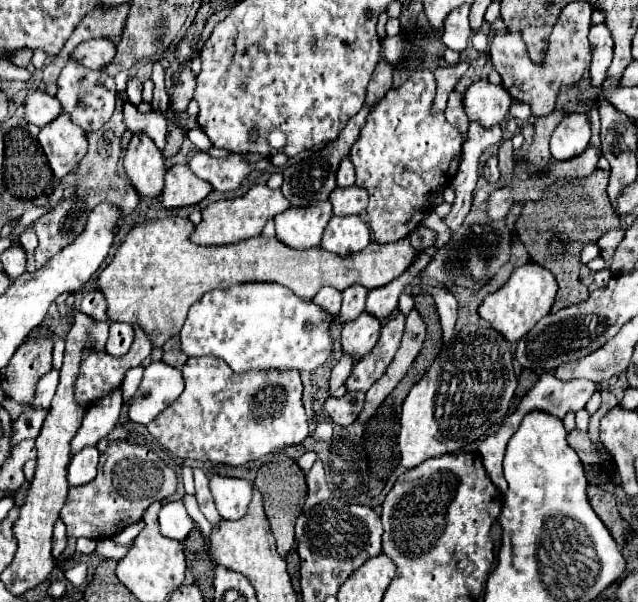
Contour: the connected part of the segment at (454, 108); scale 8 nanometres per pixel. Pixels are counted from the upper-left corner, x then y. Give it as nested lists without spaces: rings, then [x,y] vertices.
[[[453,91],[453,93],[449,95],[447,109],[445,109],[445,119],[447,119],[447,121],[451,121],[451,123],[461,131],[461,135],[463,135],[463,139],[465,139],[465,131],[467,131],[469,119],[467,119],[467,115],[465,115],[465,111],[463,111],[461,93]]]

